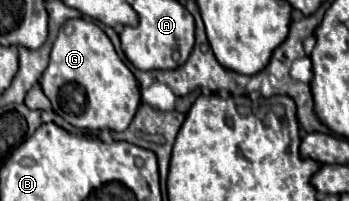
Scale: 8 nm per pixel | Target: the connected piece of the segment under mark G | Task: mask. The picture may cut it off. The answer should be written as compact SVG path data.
M70 19L60 27L40 87L58 115L82 129L124 131L140 105L140 87L132 71L118 57L106 33L88 19Z

